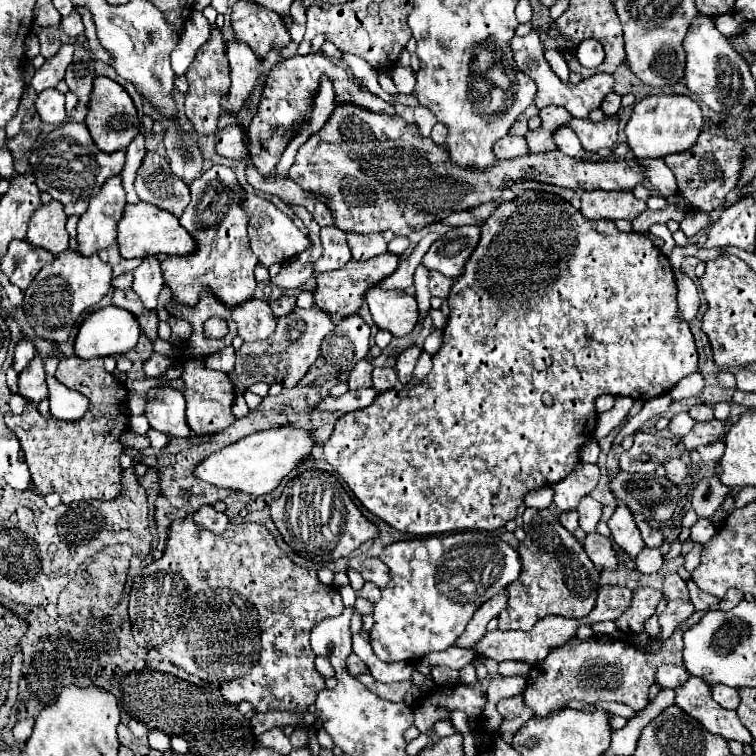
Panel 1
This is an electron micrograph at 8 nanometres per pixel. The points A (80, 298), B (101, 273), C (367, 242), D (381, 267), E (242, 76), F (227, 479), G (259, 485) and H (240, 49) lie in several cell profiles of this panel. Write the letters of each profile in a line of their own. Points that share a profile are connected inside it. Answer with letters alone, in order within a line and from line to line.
A B
C
D
E H
F G

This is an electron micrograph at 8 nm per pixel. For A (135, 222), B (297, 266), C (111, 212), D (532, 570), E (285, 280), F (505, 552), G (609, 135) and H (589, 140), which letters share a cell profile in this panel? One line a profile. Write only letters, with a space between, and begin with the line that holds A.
A
B E
C
D
F
G H

